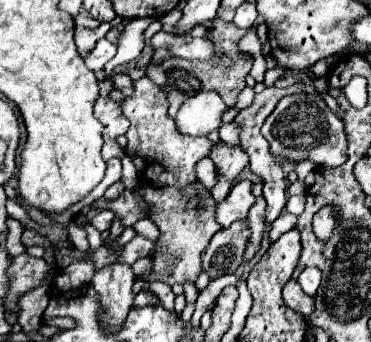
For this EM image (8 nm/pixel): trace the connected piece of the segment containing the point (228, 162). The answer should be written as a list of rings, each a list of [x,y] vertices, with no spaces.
[[[219,142],[211,148],[211,160],[215,162],[215,166],[221,172],[221,182],[215,184],[215,188],[211,190],[211,196],[215,202],[221,202],[225,198],[225,194],[229,194],[233,180],[239,176],[239,172],[249,164],[249,156],[245,154],[245,150],[241,146],[231,146],[225,142]]]

